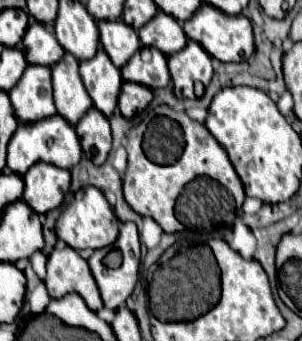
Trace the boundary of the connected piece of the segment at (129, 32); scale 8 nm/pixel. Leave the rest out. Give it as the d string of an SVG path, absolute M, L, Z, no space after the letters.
M122 20L98 22L98 30L100 30L100 44L116 68L122 68L132 58L132 54L140 48L136 30L124 26Z

